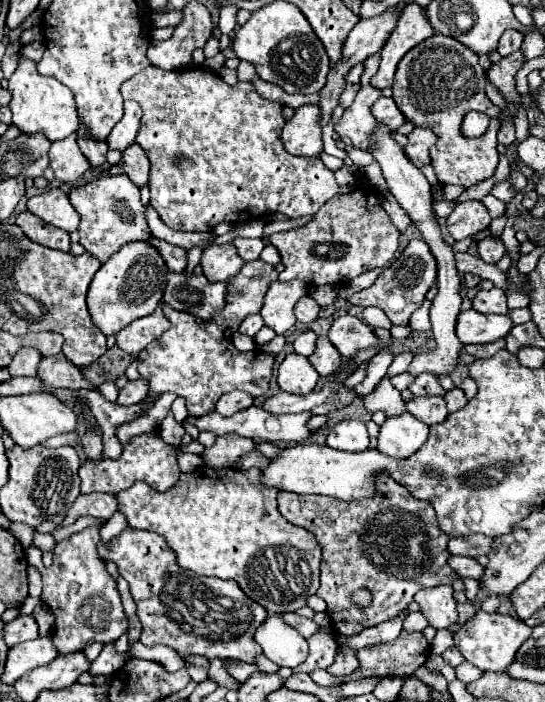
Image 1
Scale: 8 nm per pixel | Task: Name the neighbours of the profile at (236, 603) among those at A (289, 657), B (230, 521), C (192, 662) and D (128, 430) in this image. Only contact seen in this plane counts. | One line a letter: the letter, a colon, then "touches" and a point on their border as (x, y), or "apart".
A: touches (256, 630)
B: touches (198, 574)
C: touches (197, 654)
D: apart

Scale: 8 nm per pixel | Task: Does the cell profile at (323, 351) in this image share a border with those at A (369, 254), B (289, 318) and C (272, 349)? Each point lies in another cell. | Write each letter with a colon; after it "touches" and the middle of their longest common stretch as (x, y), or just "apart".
A: apart
B: apart
C: apart

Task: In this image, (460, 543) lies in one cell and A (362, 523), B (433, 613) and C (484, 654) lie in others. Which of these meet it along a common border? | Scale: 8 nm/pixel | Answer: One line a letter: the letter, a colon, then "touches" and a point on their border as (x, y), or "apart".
A: touches (448, 548)
B: apart
C: apart

